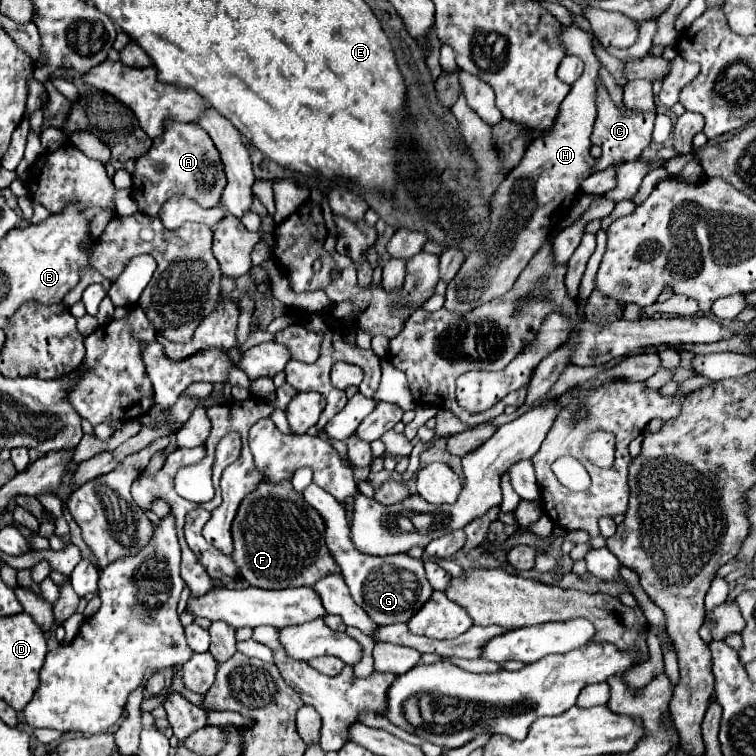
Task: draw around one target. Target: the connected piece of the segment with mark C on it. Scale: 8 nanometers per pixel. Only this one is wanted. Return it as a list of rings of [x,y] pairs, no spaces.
[[[598,81],[598,117],[594,123],[594,133],[592,133],[592,143],[602,147],[602,157],[598,159],[594,171],[602,171],[612,163],[618,161],[634,161],[640,157],[642,149],[650,145],[650,133],[654,127],[656,113],[654,111],[640,111],[640,109],[628,109],[628,107],[618,107],[612,101],[609,93],[604,89],[602,81]]]

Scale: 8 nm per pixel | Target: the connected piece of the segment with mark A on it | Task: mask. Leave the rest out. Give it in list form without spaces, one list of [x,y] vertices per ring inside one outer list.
[[[168,121],[164,133],[154,139],[148,153],[136,159],[136,169],[132,175],[132,199],[146,215],[158,215],[160,207],[174,195],[194,199],[202,207],[216,207],[220,205],[224,185],[224,165],[208,133],[204,133],[198,123]]]

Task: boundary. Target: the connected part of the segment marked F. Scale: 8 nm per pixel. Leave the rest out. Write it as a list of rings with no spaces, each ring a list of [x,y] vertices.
[[[290,481],[276,485],[260,483],[258,489],[240,503],[236,521],[232,521],[232,539],[232,559],[240,569],[240,577],[260,589],[310,587],[326,573],[340,571],[326,549],[320,515],[302,499],[302,493],[292,489]]]

